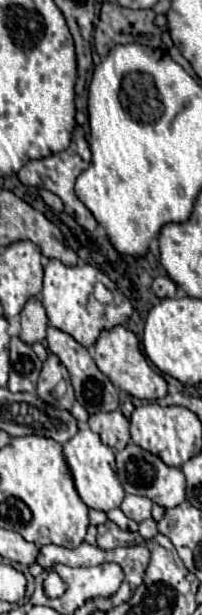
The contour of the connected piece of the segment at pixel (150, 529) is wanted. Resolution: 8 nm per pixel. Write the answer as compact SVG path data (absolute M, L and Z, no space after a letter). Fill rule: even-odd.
M147 518L147 520L139 522L139 534L141 534L145 540L153 538L153 536L157 534L157 522L155 522L153 518Z

